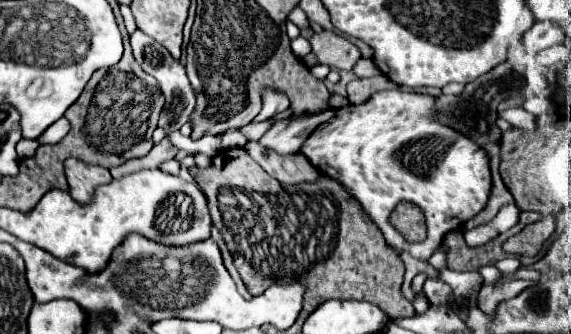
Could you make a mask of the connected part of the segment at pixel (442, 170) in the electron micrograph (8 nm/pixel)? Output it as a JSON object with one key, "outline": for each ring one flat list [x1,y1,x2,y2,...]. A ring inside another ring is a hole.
{"outline":[[399,89,387,94,377,92,363,104,349,104,345,108,329,108,321,114,313,116,291,116,287,120,277,122,259,142,265,148,275,150,277,154,303,154,309,162,323,174,339,180,353,196,361,202,363,210,369,218,381,228,385,240,395,250,405,250,417,260,429,260,433,250,441,244,443,236,451,230,457,230,469,218,483,210,489,196,489,156,475,142,465,136,457,136,455,130,437,124,431,120,431,98,429,95,405,92],[401,202,413,202,425,212,427,222,427,238,423,242,409,242,401,236,401,232,389,222,391,212]]}

